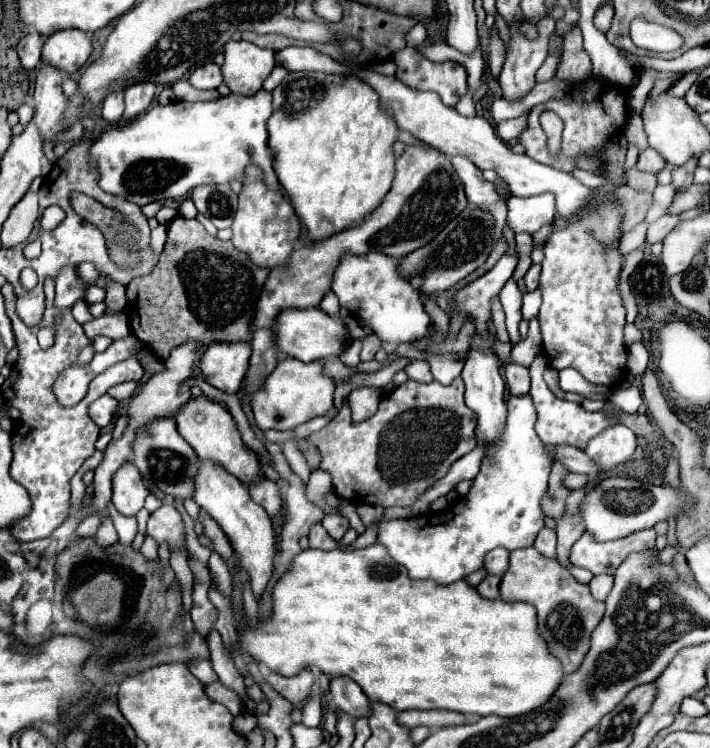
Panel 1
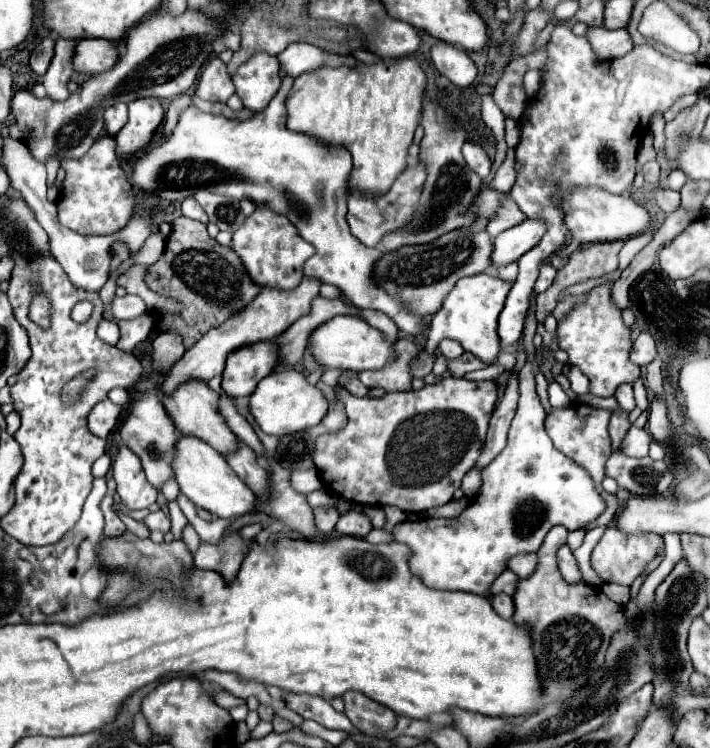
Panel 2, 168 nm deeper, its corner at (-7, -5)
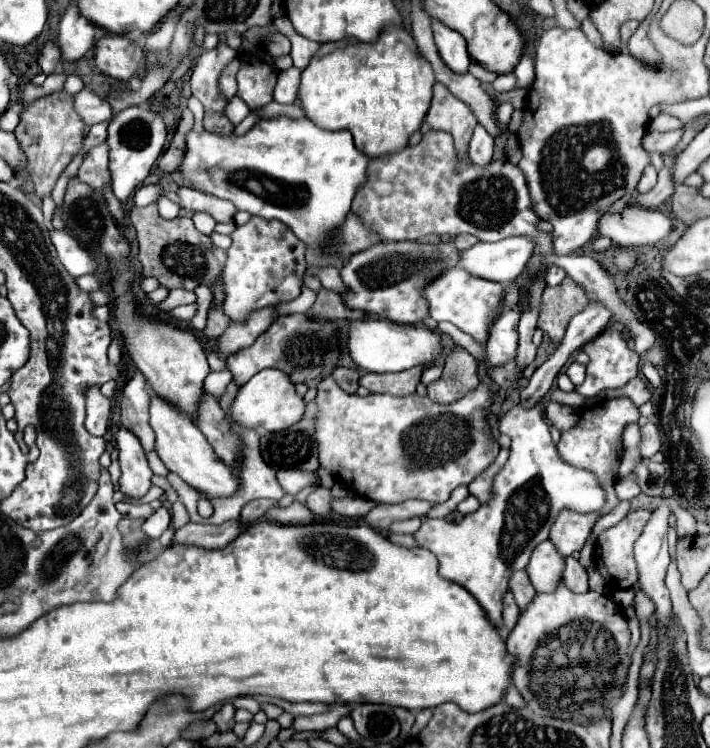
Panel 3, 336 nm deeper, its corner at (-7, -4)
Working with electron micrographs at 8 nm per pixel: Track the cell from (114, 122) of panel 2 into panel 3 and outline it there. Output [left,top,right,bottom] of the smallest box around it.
[73,89,113,125]

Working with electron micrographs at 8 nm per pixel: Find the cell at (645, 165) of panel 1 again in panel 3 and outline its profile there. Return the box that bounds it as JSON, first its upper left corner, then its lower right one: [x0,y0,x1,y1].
[637,165,657,193]

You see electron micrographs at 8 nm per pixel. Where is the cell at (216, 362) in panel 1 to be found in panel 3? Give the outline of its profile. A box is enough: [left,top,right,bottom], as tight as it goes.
[227,315,341,385]

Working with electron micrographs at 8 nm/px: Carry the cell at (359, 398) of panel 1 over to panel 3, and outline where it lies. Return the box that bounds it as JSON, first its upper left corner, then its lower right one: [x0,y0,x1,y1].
[333,367,359,393]

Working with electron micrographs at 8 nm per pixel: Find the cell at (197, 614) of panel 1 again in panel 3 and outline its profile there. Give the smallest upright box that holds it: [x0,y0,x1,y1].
[171,501,189,529]

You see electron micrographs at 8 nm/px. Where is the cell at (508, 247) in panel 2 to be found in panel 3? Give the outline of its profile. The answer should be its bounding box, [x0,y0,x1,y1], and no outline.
[459,237,533,283]

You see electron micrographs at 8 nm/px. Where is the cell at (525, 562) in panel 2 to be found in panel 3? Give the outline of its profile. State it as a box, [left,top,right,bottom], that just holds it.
[527,539,565,593]

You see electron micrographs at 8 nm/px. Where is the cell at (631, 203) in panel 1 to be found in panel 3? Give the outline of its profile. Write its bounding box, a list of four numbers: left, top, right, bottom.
[539,277,589,345]

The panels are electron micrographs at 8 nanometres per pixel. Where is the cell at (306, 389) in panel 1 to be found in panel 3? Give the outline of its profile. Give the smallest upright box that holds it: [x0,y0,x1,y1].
[231,369,305,433]

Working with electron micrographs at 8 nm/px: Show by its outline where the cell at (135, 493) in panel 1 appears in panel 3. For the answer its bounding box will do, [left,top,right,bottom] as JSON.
[115,427,151,499]

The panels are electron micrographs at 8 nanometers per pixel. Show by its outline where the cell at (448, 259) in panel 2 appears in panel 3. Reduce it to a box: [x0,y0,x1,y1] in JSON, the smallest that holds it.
[341,241,459,325]

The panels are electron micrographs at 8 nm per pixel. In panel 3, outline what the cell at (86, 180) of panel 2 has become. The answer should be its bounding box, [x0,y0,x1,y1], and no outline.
[77,143,111,193]

